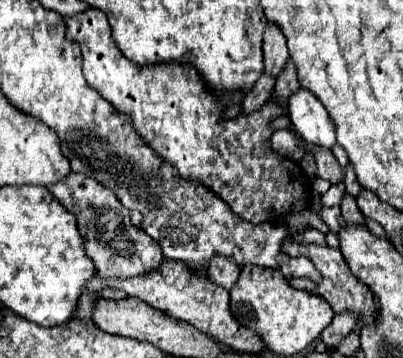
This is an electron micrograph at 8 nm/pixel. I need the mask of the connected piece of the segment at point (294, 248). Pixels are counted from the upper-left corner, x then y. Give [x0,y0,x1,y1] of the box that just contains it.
[282,237,376,327]

